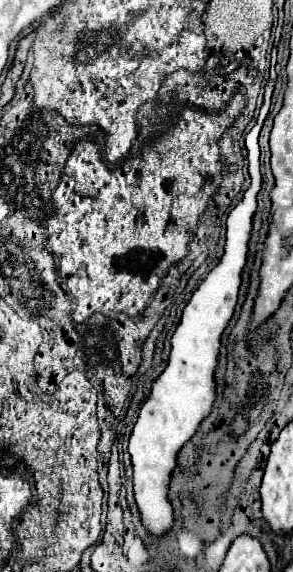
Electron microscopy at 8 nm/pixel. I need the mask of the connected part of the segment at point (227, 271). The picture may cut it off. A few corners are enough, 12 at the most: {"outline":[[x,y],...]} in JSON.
{"outline":[[257,136],[251,184],[227,216],[225,252],[187,302],[165,370],[129,436],[143,526],[173,524],[167,484],[209,416],[261,190]]}

